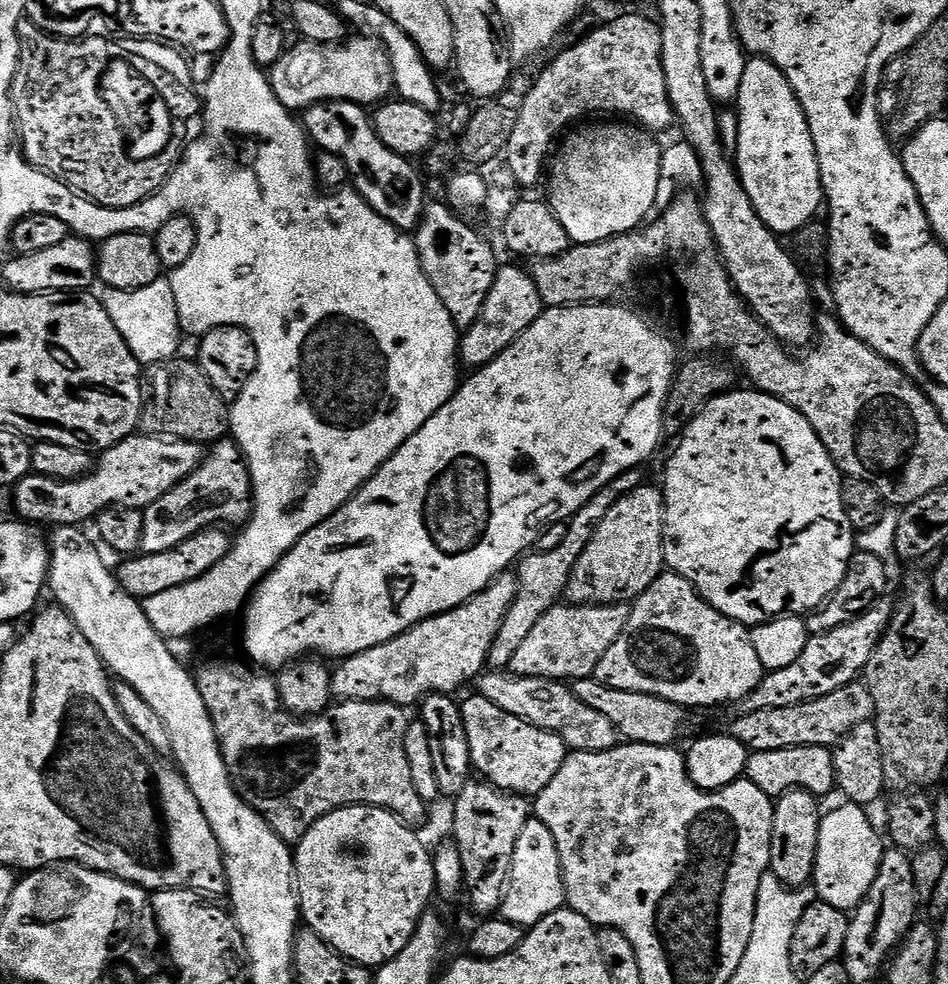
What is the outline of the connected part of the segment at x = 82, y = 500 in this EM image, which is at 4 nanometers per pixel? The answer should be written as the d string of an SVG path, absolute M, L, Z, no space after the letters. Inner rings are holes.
M133 434L114 447L103 449L92 471L80 480L55 480L35 474L22 478L10 492L15 515L36 526L84 526L87 520L88 523L95 521L99 512L114 506L143 510L158 502L162 494L174 490L178 482L194 474L205 455L201 445L189 440Z

